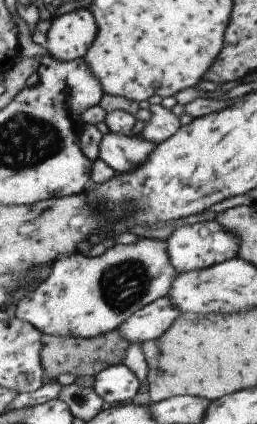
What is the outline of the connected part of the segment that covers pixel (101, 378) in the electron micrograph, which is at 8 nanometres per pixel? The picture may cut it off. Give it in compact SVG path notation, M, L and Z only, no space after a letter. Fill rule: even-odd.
M119 364L98 373L93 387L107 405L116 405L131 401L137 395L141 381L127 365Z

